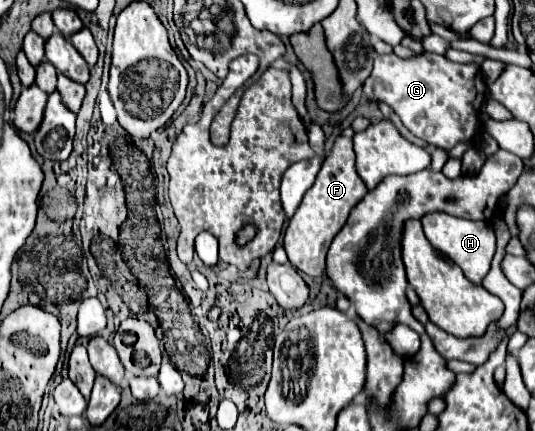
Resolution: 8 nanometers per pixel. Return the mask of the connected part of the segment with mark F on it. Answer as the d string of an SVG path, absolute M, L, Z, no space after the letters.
M338 136L330 156L324 160L324 164L316 176L314 186L306 192L294 218L286 224L286 234L284 234L286 254L288 254L290 262L298 268L298 272L308 274L312 278L318 278L324 274L326 252L328 252L332 238L344 226L354 204L358 204L364 198L364 194L368 192L366 184L362 182L362 178L356 172L354 158L356 158L356 154L352 148L352 138Z

